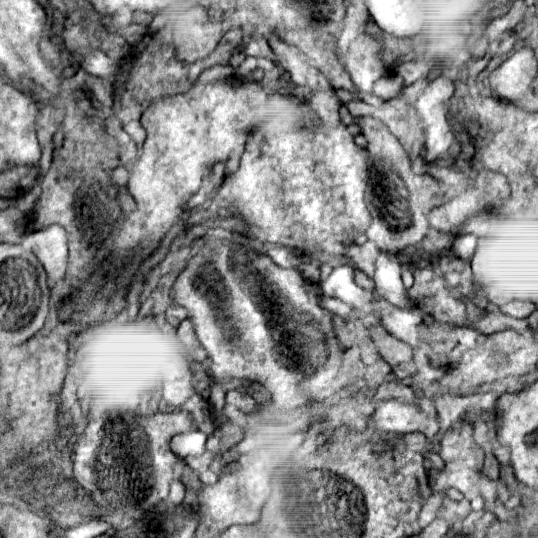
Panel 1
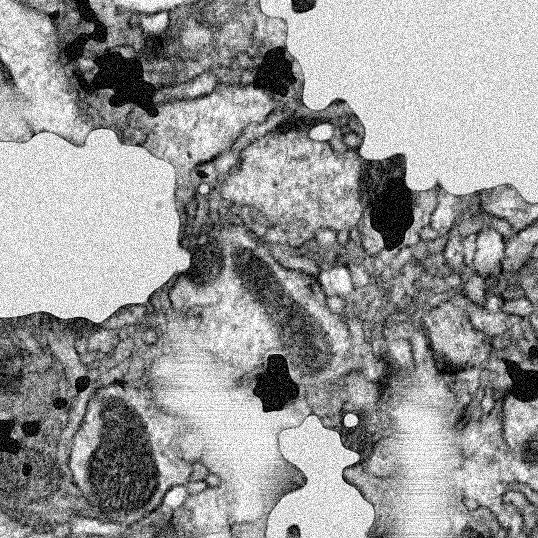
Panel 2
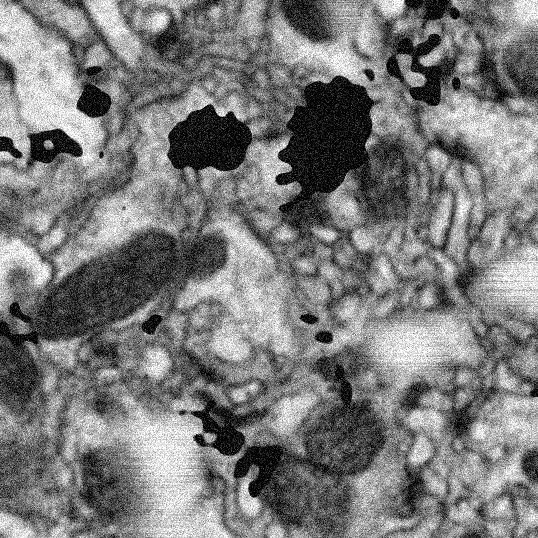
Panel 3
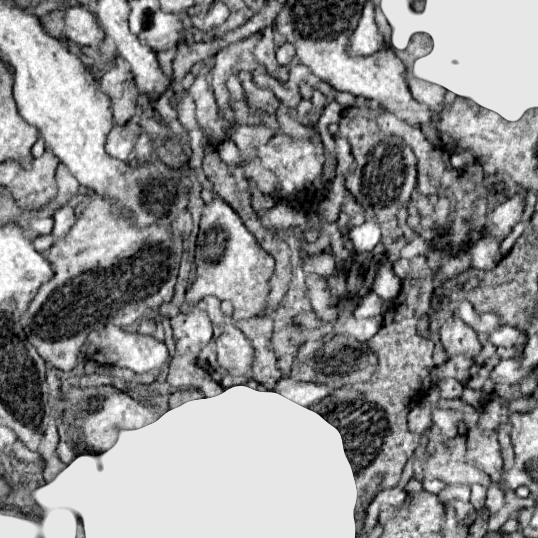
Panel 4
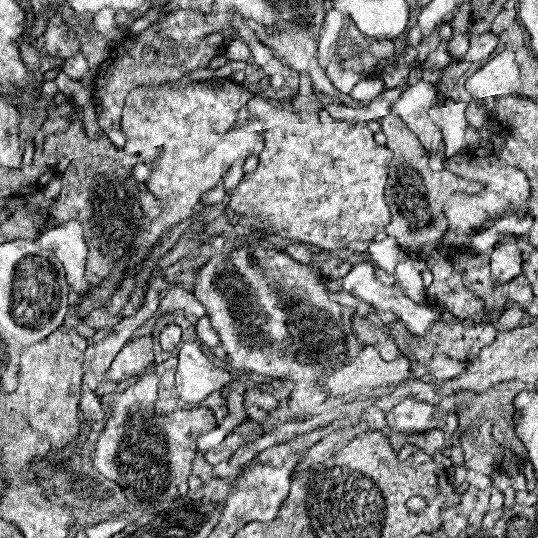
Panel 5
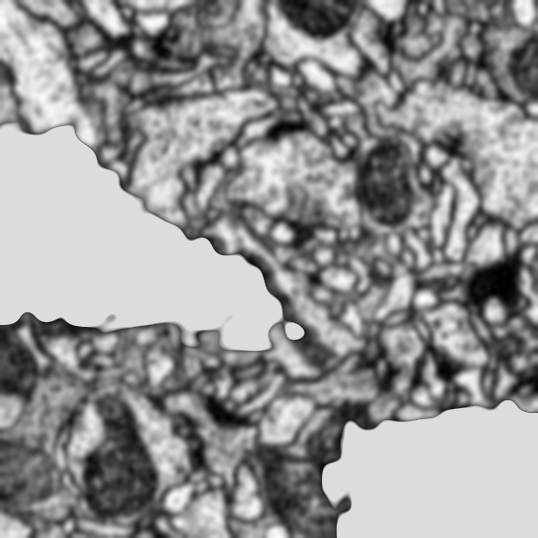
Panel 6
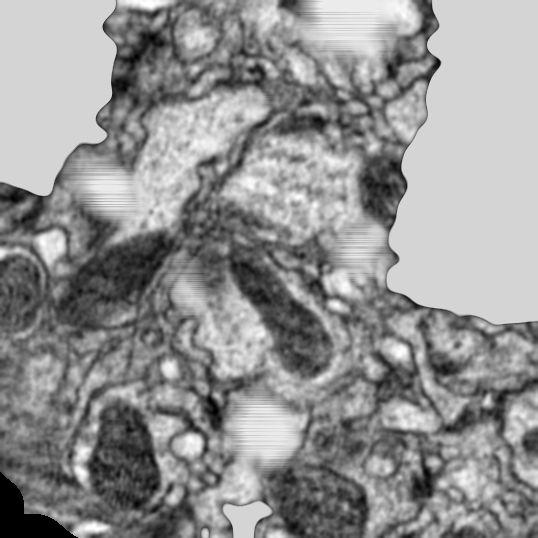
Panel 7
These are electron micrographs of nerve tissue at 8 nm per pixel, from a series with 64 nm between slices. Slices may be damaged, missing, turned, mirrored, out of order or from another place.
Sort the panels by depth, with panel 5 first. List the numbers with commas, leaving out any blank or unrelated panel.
5, 1, 7, 2, 6, 3, 4

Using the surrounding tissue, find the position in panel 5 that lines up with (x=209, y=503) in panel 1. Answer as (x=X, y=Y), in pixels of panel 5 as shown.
(x=228, y=500)

